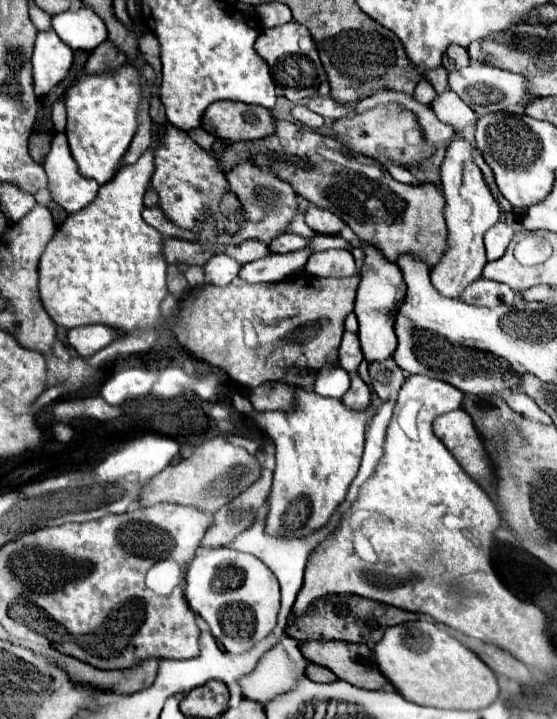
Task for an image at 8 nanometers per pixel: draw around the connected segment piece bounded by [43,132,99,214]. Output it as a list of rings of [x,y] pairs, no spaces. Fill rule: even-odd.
[[[63,132],[55,134],[43,168],[49,178],[47,188],[53,202],[57,202],[69,214],[85,208],[99,190],[99,184],[93,182],[93,178],[79,174],[77,162],[71,156],[67,136]]]

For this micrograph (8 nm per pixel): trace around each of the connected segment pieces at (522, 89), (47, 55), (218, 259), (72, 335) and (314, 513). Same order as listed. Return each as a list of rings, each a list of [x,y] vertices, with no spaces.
[[[469,64],[465,70],[449,72],[449,84],[451,84],[451,90],[457,92],[459,98],[465,100],[465,104],[473,108],[479,116],[485,116],[489,112],[509,112],[515,108],[517,112],[523,114],[525,104],[535,100],[535,96],[529,94],[529,84],[523,74],[501,70],[489,64]]]
[[[55,30],[37,32],[33,52],[33,82],[35,94],[45,96],[55,84],[59,84],[73,62],[73,50],[57,36]]]
[[[215,254],[203,264],[205,282],[209,284],[229,284],[239,270],[239,262],[227,254]]]
[[[89,324],[71,328],[67,334],[69,344],[77,350],[79,356],[93,356],[97,350],[105,348],[115,338],[115,330],[103,324]]]
[[[299,388],[297,406],[291,414],[253,414],[253,420],[273,438],[277,448],[277,466],[265,522],[267,534],[305,538],[331,520],[333,512],[345,500],[347,490],[359,470],[365,426],[367,420],[375,414],[377,404],[379,398],[372,392],[369,410],[365,410],[365,414],[353,414],[353,410],[345,410],[337,398],[323,398]]]

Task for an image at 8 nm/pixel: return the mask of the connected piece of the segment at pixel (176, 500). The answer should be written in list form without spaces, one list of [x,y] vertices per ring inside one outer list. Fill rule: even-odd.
[[[217,436],[199,444],[193,450],[191,458],[185,458],[177,464],[169,464],[165,470],[155,474],[141,488],[139,504],[153,506],[159,502],[171,502],[179,506],[193,506],[201,512],[213,514],[221,506],[229,504],[233,496],[241,494],[241,490],[249,488],[249,484],[253,484],[253,480],[259,478],[259,472],[261,464],[255,460],[255,456],[251,456],[245,448],[225,442],[223,436]]]

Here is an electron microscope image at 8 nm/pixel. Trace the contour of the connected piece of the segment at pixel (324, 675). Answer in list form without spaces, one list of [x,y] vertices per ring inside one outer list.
[[[309,664],[305,676],[313,682],[335,682],[337,680],[337,676],[331,670],[327,670],[323,666],[317,666],[317,664]]]

